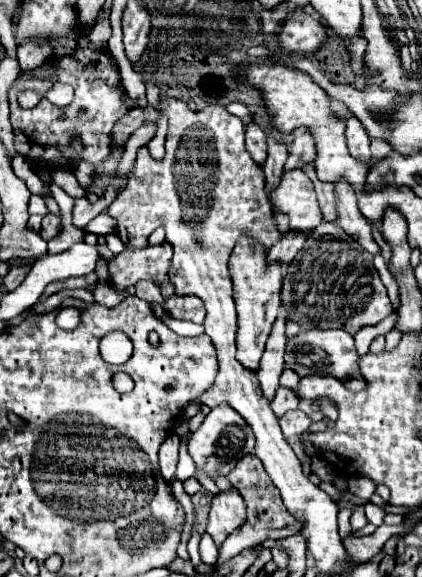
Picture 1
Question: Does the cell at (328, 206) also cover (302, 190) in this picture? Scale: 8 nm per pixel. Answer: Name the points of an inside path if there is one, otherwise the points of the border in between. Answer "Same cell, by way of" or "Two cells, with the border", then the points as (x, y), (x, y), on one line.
Two cells, with the border (303, 168), (304, 173), (310, 178), (310, 181), (312, 181), (313, 183), (317, 195), (317, 200), (320, 209), (323, 213), (323, 220)

